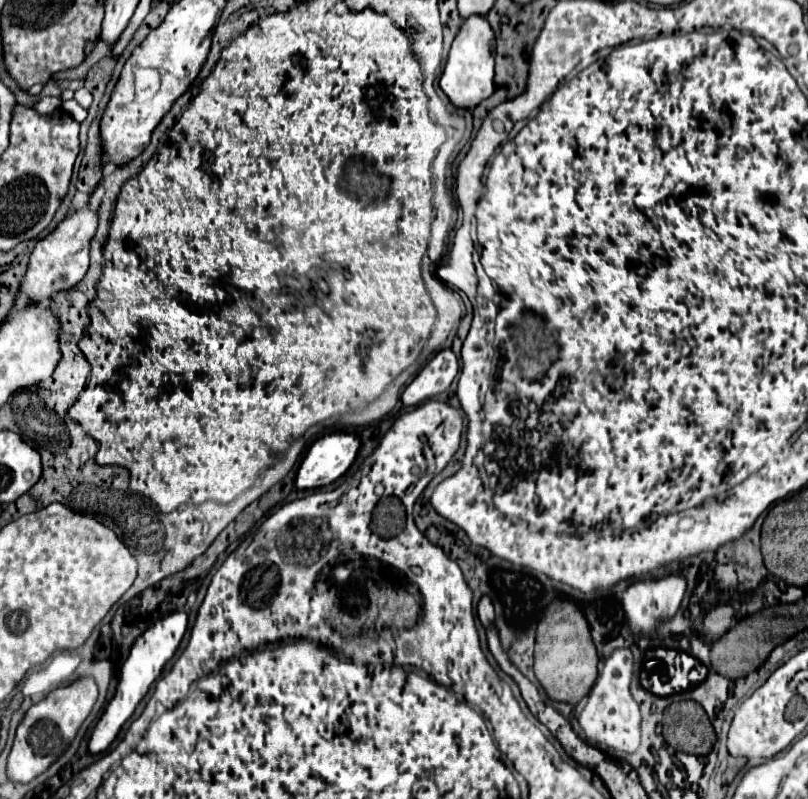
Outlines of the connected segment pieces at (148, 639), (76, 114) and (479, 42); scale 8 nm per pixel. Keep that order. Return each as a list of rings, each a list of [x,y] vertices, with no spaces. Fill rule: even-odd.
[[[169,613],[165,615],[161,621],[157,621],[153,627],[149,627],[131,647],[131,653],[127,657],[127,661],[123,663],[121,671],[119,671],[119,683],[117,683],[117,691],[115,697],[109,701],[109,705],[105,707],[105,713],[101,715],[99,723],[95,725],[91,739],[89,739],[89,753],[97,755],[103,753],[119,735],[121,727],[125,725],[125,721],[133,715],[135,707],[139,705],[139,701],[147,695],[151,683],[161,675],[165,663],[175,655],[183,635],[187,629],[187,615],[185,613]]]
[[[75,99],[63,100],[62,109],[65,109],[79,123],[83,122],[88,115],[87,110],[83,109]]]
[[[479,15],[465,19],[451,45],[447,65],[445,65],[443,77],[439,81],[443,93],[449,97],[453,107],[471,111],[473,107],[477,107],[477,103],[481,103],[489,95],[493,95],[493,87],[495,87],[493,57],[495,57],[495,37],[493,37],[493,29],[489,27],[487,19],[479,17]]]

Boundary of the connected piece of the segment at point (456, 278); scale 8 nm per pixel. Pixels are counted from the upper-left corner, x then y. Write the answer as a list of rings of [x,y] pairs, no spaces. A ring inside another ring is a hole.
[[[473,241],[459,243],[455,245],[449,253],[449,261],[439,269],[439,277],[467,293],[469,301],[475,303],[477,295],[477,275],[475,275],[475,265],[473,265]]]

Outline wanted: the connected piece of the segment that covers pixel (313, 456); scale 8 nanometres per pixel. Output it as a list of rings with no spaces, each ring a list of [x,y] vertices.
[[[347,431],[329,433],[317,439],[297,471],[295,487],[317,489],[337,481],[353,465],[359,447],[359,435]]]

